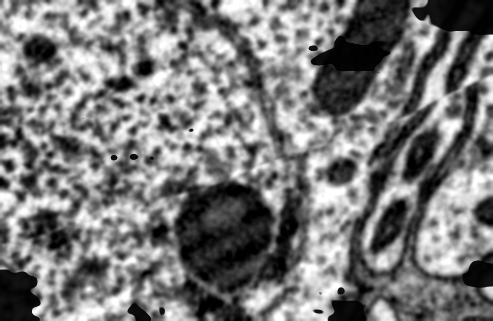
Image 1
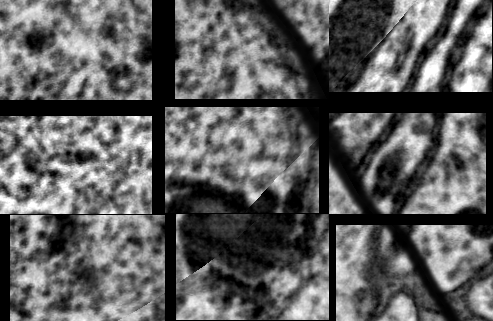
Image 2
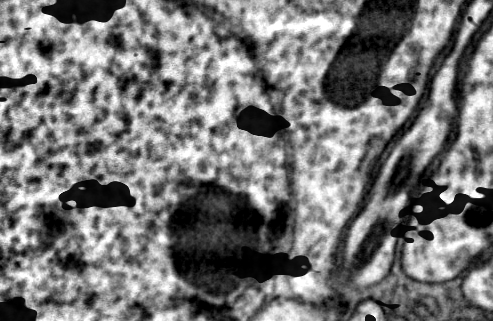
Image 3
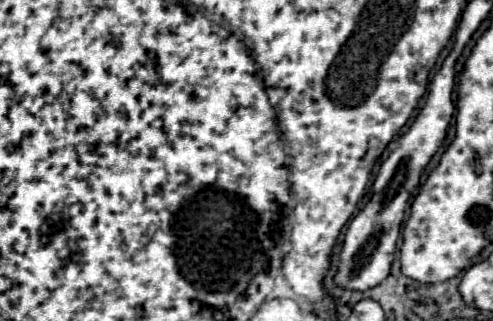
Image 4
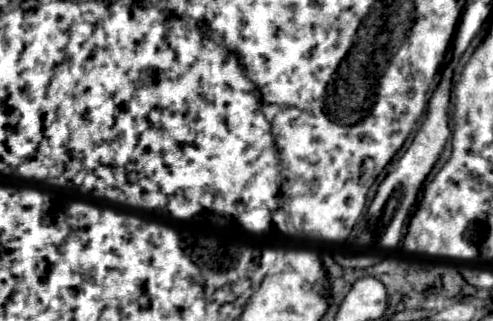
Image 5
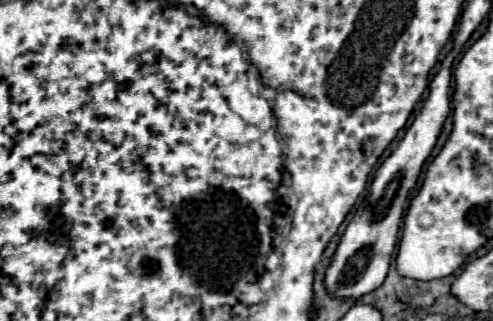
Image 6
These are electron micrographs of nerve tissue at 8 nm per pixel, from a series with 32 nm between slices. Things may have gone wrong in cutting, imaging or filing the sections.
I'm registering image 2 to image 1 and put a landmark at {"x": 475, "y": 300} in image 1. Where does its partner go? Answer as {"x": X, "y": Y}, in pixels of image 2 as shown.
{"x": 466, "y": 315}

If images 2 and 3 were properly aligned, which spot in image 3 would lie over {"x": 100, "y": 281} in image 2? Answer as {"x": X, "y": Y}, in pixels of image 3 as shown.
{"x": 92, "y": 277}

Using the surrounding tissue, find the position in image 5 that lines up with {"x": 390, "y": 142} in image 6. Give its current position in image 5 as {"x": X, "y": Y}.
{"x": 388, "y": 162}

